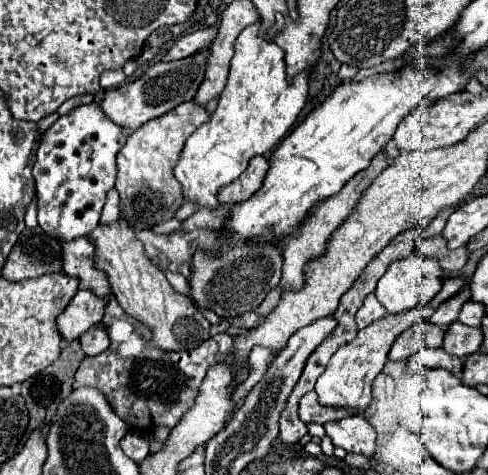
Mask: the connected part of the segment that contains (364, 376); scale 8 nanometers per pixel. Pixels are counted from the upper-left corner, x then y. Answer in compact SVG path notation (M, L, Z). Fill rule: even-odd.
M449 277L445 279L443 283L443 291L429 303L429 305L423 305L423 307L417 307L417 309L409 309L409 313L401 313L401 315L385 315L377 321L373 321L371 325L367 325L365 329L361 329L357 333L357 337L343 345L327 363L327 369L321 373L321 377L317 379L315 383L315 391L319 395L319 401L321 405L329 405L329 407L347 407L347 409L353 409L357 413L363 413L363 409L369 405L371 401L371 383L373 379L381 373L385 361L387 361L387 353L393 345L393 341L409 327L421 323L421 321L427 321L431 317L431 313L447 299L451 299L453 295L457 295L463 285L467 283L465 277Z

